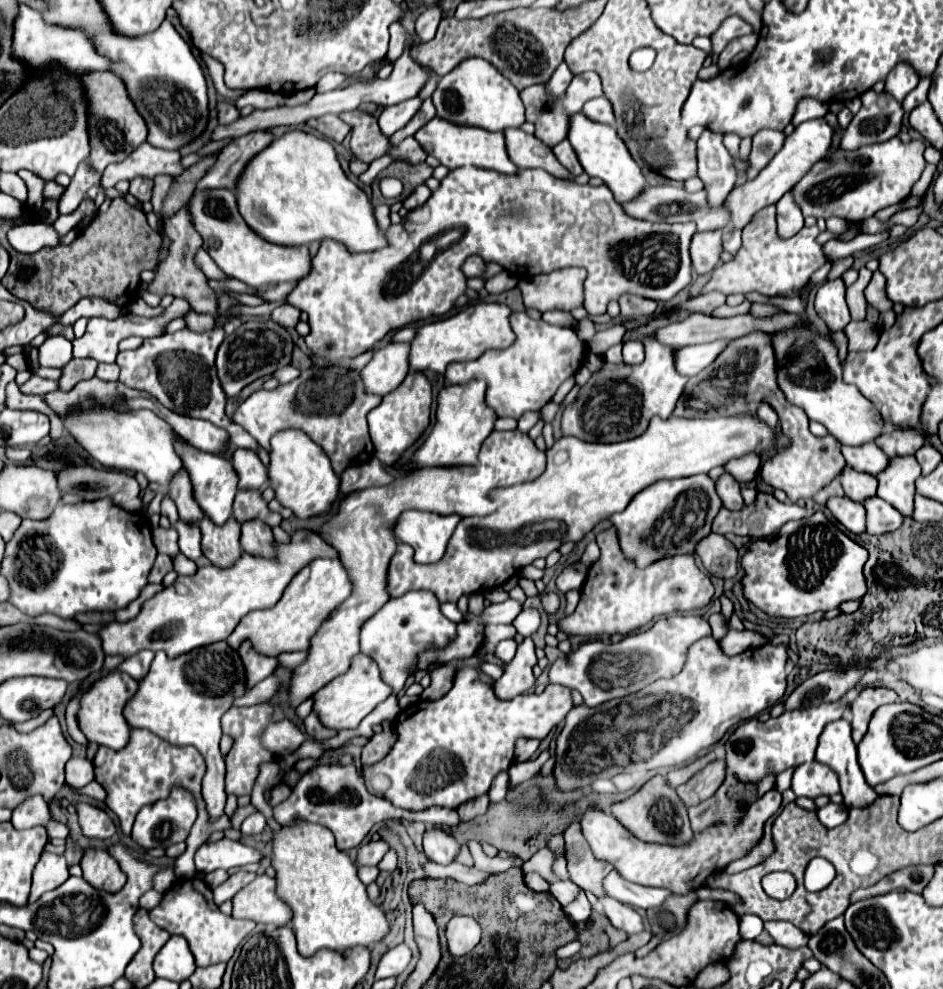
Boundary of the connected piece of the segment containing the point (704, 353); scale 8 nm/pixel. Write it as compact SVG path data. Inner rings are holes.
M716 340L710 344L698 344L698 346L684 346L676 350L676 368L684 376L696 376L704 368L708 368L724 350L726 340Z

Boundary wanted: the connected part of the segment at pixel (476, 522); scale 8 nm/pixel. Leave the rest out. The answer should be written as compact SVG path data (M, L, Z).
M756 412L736 414L728 418L652 418L648 430L632 440L624 440L618 444L594 444L584 442L574 436L564 436L556 440L556 444L546 452L548 466L546 472L534 482L516 484L512 488L500 488L492 492L498 502L498 512L486 518L462 518L454 530L454 540L448 544L448 552L440 564L416 564L412 558L412 548L406 544L398 544L396 554L392 556L392 568L388 568L388 592L392 598L402 596L408 590L432 590L440 602L458 602L462 594L484 592L490 588L498 588L508 582L518 570L532 564L536 558L546 558L550 552L558 550L566 540L578 542L586 536L600 520L610 514L622 512L628 502L644 488L654 484L656 480L668 478L684 478L694 474L708 474L716 466L724 466L734 458L742 458L746 454L770 452L774 448L774 430L766 426Z

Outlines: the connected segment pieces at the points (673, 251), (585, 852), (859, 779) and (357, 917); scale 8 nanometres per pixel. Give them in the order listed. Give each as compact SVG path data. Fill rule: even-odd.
M458 168L458 170L450 170L448 176L440 182L440 186L432 192L432 196L426 200L426 204L422 204L420 208L414 208L408 212L408 216L404 218L404 222L400 224L392 224L388 230L386 230L386 236L390 240L390 246L388 248L382 248L380 252L364 252L364 254L350 254L344 244L336 244L336 240L322 240L320 244L320 250L316 252L314 256L314 264L316 268L312 270L312 276L300 280L300 284L296 284L296 288L284 298L283 301L271 302L269 304L263 304L257 307L250 307L244 304L233 306L230 309L232 314L246 314L246 315L270 315L277 306L283 304L290 304L290 306L296 306L298 310L302 312L308 312L308 324L310 324L310 334L304 338L306 340L306 346L310 348L312 356L314 358L322 358L326 360L330 366L338 364L340 360L344 358L356 358L358 354L364 354L368 352L376 342L380 342L390 330L398 330L398 328L404 328L408 324L414 324L414 322L420 322L420 320L428 320L432 316L444 316L446 312L450 312L456 304L456 300L466 292L466 276L462 272L462 264L466 262L468 256L472 254L480 254L486 262L496 262L500 264L504 270L508 270L510 274L514 274L516 278L532 278L532 276L538 276L540 272L542 274L548 274L552 270L558 270L558 268L568 268L568 266L576 266L576 268L586 268L588 270L588 278L586 278L586 284L584 284L584 308L588 314L604 314L606 312L606 306L608 302L612 300L620 300L620 296L624 294L634 294L634 296L642 296L642 298L650 298L650 300L656 300L656 302L662 302L662 300L672 300L680 290L684 290L686 286L692 284L692 258L690 258L690 244L692 244L692 236L696 234L696 226L694 224L658 224L658 222L648 222L648 220L638 220L634 216L628 216L622 206L614 200L610 188L606 184L602 186L580 186L576 184L574 180L560 180L560 178L552 178L548 172L544 170L522 170L520 176L496 176L496 172L484 172L480 168ZM448 230L456 230L460 232L460 240L458 242L452 242L448 248L444 250L438 250L434 254L434 258L422 266L420 262L420 246L432 238L432 236L440 236Z
M578 822L570 824L570 828L564 832L564 840L564 856L568 862L570 880L582 890L590 890L596 898L606 896L602 880L608 876L608 872L612 872L612 864L604 864L594 858Z
M838 720L836 724L828 724L820 736L820 744L818 744L818 750L816 750L816 760L830 766L836 774L838 774L838 780L840 780L840 786L842 786L842 796L844 796L844 804L848 808L862 808L866 804L872 804L878 794L876 790L866 782L862 770L860 770L860 764L858 764L858 754L856 754L856 744L852 740L852 726L848 720Z
M296 824L296 828L282 828L274 834L274 860L272 866L276 868L276 880L278 880L278 892L288 900L288 906L294 912L292 918L292 930L298 940L298 952L302 956L314 956L318 950L334 950L338 954L346 954L346 950L364 946L370 948L382 938L388 936L390 924L386 920L386 914L368 898L366 886L358 878L356 864L336 848L334 836L328 828L322 828L318 824Z

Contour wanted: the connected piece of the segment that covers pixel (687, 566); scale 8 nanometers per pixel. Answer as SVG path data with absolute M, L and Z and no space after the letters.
M614 528L600 532L596 536L596 542L602 556L588 570L586 582L580 590L578 608L574 610L574 614L560 622L560 630L566 634L630 634L632 630L638 630L656 616L702 608L710 602L714 594L714 586L710 584L708 574L696 566L694 556L672 556L640 572L630 560L624 558Z

